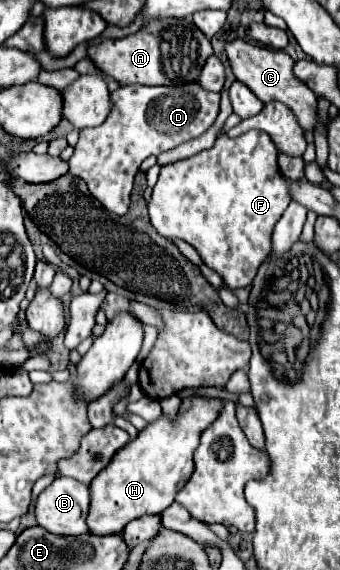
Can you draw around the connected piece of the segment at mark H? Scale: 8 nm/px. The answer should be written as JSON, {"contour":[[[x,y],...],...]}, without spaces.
{"contour":[[[217,398],[183,400],[175,422],[161,416],[159,420],[147,424],[147,428],[139,432],[137,440],[131,440],[127,446],[123,446],[113,456],[109,466],[105,466],[105,470],[101,470],[101,474],[89,484],[89,532],[95,536],[119,534],[127,522],[145,514],[161,514],[167,506],[171,506],[177,490],[193,474],[191,456],[199,446],[199,436],[205,426],[217,418],[219,410],[221,402]]]}

